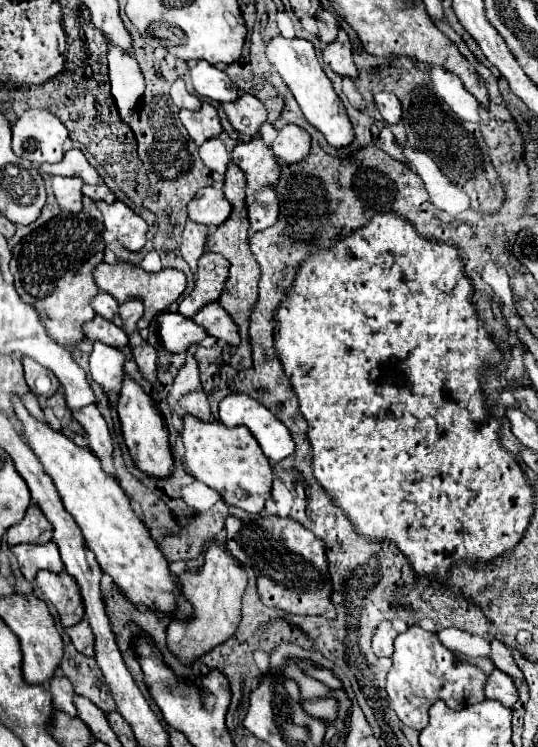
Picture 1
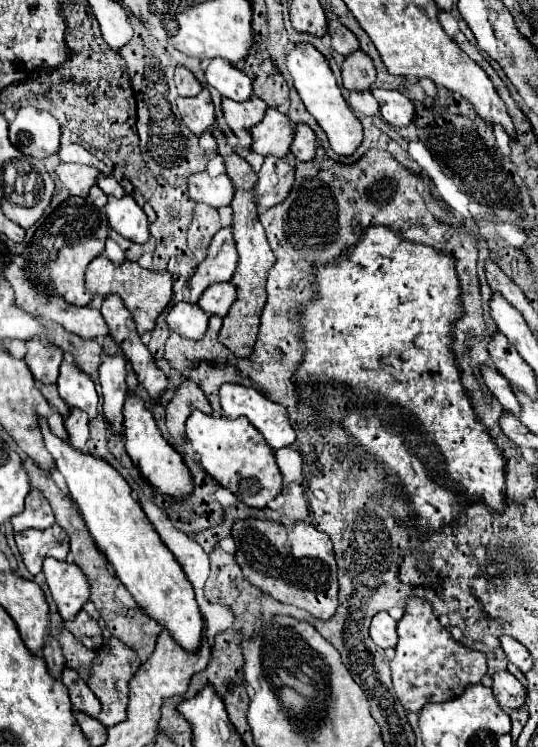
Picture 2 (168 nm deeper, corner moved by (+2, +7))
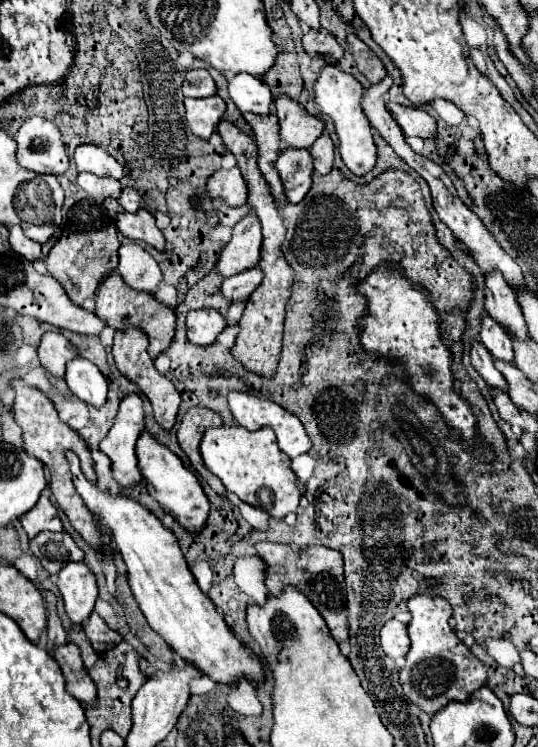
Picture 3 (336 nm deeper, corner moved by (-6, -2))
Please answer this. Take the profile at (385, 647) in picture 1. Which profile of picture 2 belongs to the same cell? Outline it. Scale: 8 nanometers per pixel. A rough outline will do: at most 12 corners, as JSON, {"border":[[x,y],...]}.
{"border":[[374,615],[370,635],[382,649],[396,647],[396,619]]}

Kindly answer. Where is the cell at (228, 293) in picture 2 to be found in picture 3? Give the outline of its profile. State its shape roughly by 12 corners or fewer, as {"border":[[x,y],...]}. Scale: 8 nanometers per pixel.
{"border":[[258,268],[224,280],[220,292],[228,302],[246,302],[260,282]]}

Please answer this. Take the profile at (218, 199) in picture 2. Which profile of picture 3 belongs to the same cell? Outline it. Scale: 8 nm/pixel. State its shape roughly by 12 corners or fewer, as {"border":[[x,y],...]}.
{"border":[[238,168],[214,172],[206,192],[230,208],[246,204]]}

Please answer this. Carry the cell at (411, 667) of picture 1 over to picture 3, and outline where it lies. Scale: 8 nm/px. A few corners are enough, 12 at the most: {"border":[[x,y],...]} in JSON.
{"border":[[412,596],[404,694],[428,716],[486,686],[444,598]]}

